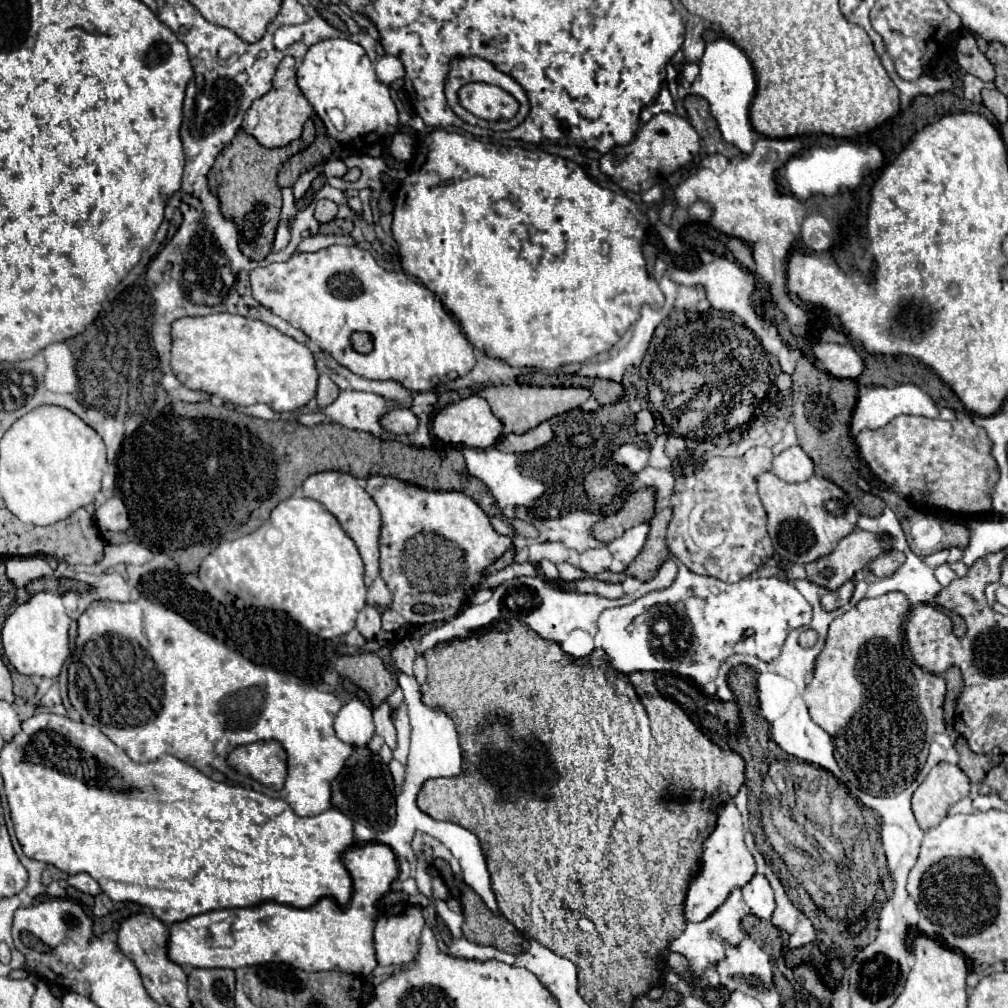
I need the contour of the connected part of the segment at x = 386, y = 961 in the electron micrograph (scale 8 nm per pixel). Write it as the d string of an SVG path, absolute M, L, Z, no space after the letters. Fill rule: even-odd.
M397 904L375 926L375 956L379 966L403 966L419 952L419 934L425 926L419 906Z

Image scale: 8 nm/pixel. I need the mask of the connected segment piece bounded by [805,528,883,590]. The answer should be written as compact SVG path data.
M857 528L855 532L845 536L829 556L805 564L807 580L829 590L837 590L881 552L883 550L879 548L877 536Z

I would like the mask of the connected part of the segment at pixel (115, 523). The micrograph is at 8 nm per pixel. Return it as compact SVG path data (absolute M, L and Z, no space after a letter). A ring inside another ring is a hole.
M113 496L109 498L105 504L101 504L95 510L95 526L103 532L103 530L111 530L111 532L121 532L129 528L129 516L127 516L127 508L123 504L121 498Z

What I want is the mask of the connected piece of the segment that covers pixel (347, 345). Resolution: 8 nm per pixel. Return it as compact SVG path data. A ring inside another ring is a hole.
M329 246L315 254L295 254L283 264L269 264L251 272L251 288L257 302L303 330L321 350L329 352L341 366L367 380L395 380L411 392L433 390L437 384L457 380L475 366L473 348L459 320L445 308L435 292L407 278L403 272L383 270L375 258L357 246ZM353 332L369 332L373 350L359 354L351 346Z

